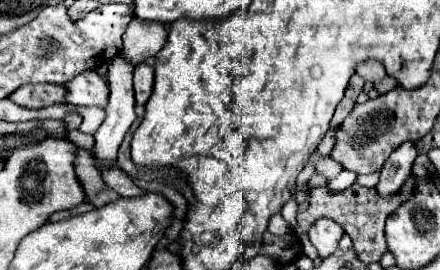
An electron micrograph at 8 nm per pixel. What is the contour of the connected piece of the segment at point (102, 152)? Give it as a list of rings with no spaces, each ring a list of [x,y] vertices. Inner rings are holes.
[[[114,57],[108,63],[108,83],[110,83],[110,101],[106,105],[106,119],[104,123],[98,127],[98,131],[94,133],[94,157],[98,159],[100,165],[112,167],[116,161],[116,151],[128,131],[128,127],[134,123],[136,113],[134,113],[134,89],[132,89],[132,71],[134,67],[130,63],[126,63],[120,57]]]

